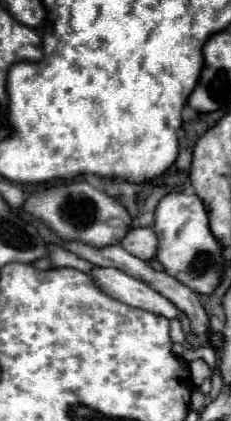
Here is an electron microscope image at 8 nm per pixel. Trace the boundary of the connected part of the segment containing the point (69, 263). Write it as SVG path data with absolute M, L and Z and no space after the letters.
M47 245L49 247L49 259L55 263L55 267L73 267L73 269L79 269L79 271L93 271L95 265L91 265L89 261L77 257L75 253L63 249L63 247L57 247L57 245Z

